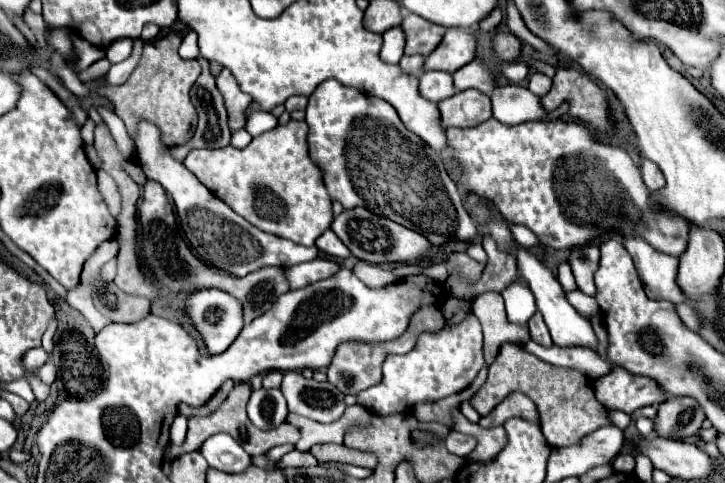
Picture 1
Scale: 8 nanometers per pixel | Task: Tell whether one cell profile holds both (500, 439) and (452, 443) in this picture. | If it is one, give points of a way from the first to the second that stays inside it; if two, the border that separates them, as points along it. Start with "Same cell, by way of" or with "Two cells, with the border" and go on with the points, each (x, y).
Two cells, with the border (452, 429), (459, 431), (463, 434), (472, 435), (472, 437), (476, 438), (476, 448), (470, 453), (470, 455), (468, 455), (467, 458)

